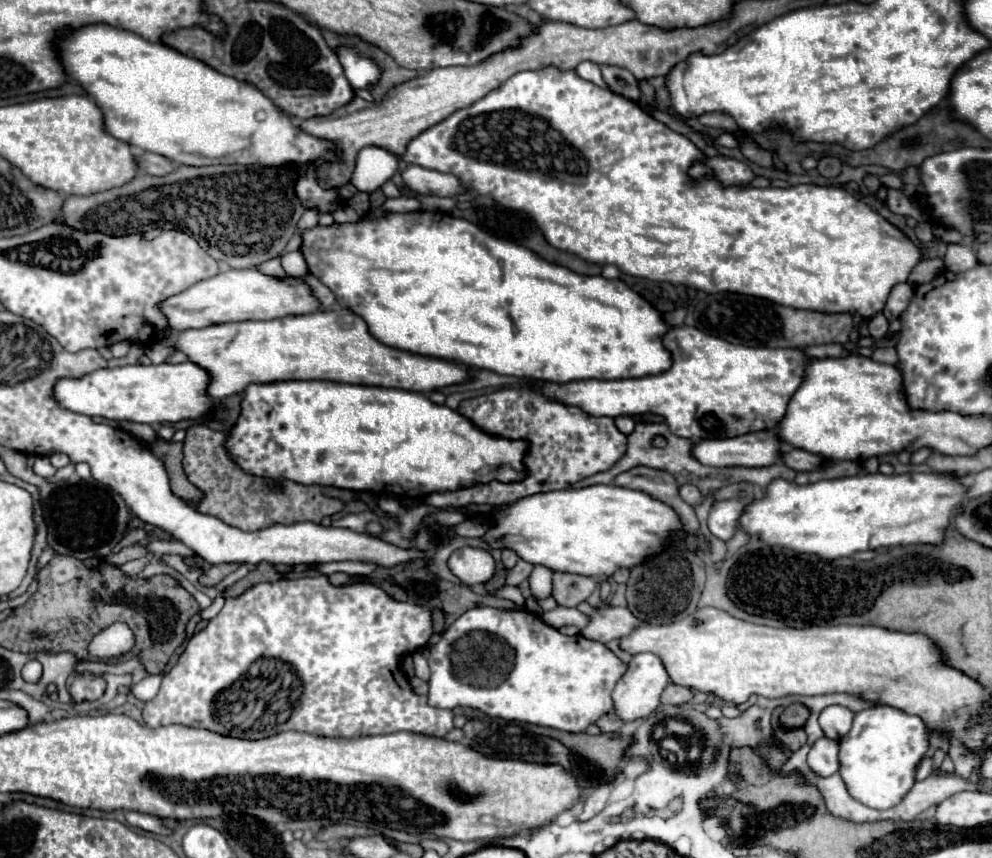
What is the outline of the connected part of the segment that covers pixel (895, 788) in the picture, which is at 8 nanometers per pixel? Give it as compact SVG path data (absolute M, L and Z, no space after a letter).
M871 706L855 714L853 728L839 740L841 776L849 794L861 804L885 810L903 800L915 782L915 768L927 752L929 734L919 716L909 716L891 706Z

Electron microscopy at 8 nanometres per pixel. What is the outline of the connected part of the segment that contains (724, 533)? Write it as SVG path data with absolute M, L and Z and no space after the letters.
M721 500L713 504L713 510L709 514L709 530L713 536L721 540L733 538L733 534L739 528L739 518L745 510L745 504L741 500Z

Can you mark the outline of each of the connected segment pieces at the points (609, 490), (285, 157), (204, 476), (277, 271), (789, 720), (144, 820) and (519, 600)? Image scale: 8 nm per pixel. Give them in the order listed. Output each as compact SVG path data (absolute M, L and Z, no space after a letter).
M597 484L535 494L511 506L497 508L495 524L483 538L491 548L515 550L525 562L541 564L559 572L601 578L613 576L617 568L639 566L647 554L659 554L659 546L663 546L663 542L667 542L667 534L675 534L675 530L679 530L679 518L675 518L675 510L671 510L671 506L663 506L663 502L655 502L655 498L647 498L647 494L637 490L627 490L615 484Z
M89 24L79 30L71 30L67 36L57 40L57 50L65 72L77 80L89 96L93 96L105 116L107 132L117 140L145 152L161 154L171 162L185 166L205 166L211 164L213 158L225 158L229 164L243 166L303 164L307 166L307 174L301 174L299 182L295 182L295 194L303 206L307 210L315 208L319 214L333 214L343 204L337 196L339 188L323 188L315 174L315 166L321 166L323 158L331 158L331 162L335 162L335 142L319 142L319 138L311 138L311 134L299 130L299 122L295 118L279 114L279 106L275 106L271 98L263 98L263 94L259 94L259 90L249 82L235 82L235 78L227 78L225 74L211 70L211 66L203 66L203 62L195 62L195 58L187 58L169 46L147 42L133 32L107 24Z
M191 426L183 442L183 468L187 478L205 494L199 502L187 502L201 514L215 516L225 524L231 524L243 532L263 530L273 524L295 522L321 522L325 516L333 516L343 510L343 502L321 494L317 484L303 486L283 478L261 478L247 474L227 452L227 434L211 430L207 426Z
M273 258L273 260L269 260L269 262L263 262L261 266L257 266L261 272L265 272L265 274L269 274L269 276L285 276L285 272L283 272L283 268L281 268L281 264L279 264L279 258Z
M793 704L789 706L783 714L781 714L781 724L785 728L797 728L797 726L803 726L805 720L809 716L809 710L805 706L799 706L799 704Z
M125 812L125 818L130 826L153 832L153 834L169 834L171 830L163 826L163 820L151 814L141 814L141 812Z
M503 586L503 588L499 588L499 590L493 590L491 594L493 594L493 596L497 596L497 598L511 600L511 602L515 602L517 606L525 606L525 598L521 596L519 588L515 588L515 586Z

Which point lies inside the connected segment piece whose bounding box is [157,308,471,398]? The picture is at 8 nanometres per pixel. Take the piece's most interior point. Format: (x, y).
(335, 345)

